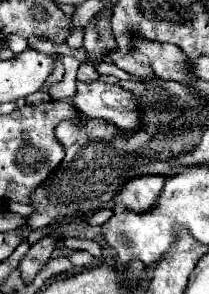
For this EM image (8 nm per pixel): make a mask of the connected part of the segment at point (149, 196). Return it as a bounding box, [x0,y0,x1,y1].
[114,176,164,212]

